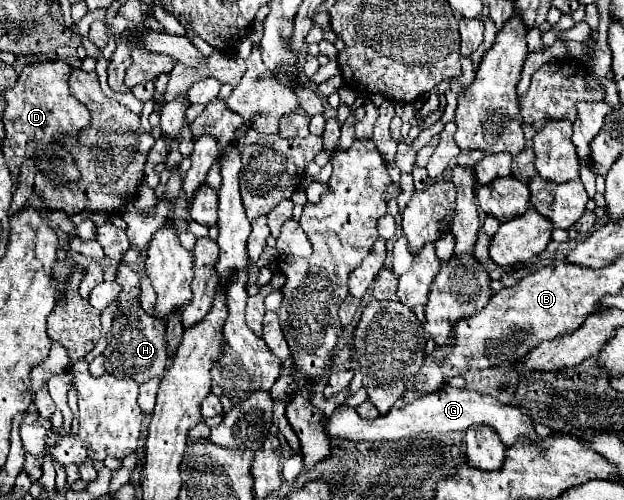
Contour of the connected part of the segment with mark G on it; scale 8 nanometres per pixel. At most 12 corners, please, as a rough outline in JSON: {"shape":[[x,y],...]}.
{"shape":[[443,387],[377,419],[339,405],[327,435],[395,441],[491,425],[503,445],[539,439],[533,421],[491,395]]}

